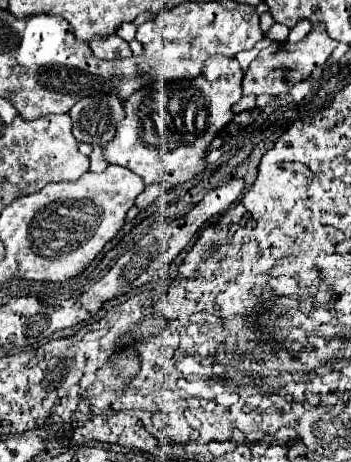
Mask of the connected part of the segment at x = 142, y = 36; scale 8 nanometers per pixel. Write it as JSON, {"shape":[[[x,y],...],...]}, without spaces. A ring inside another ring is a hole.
{"shape":[[[146,21],[138,27],[138,33],[136,33],[136,39],[140,43],[150,43],[154,37],[154,21]]]}

